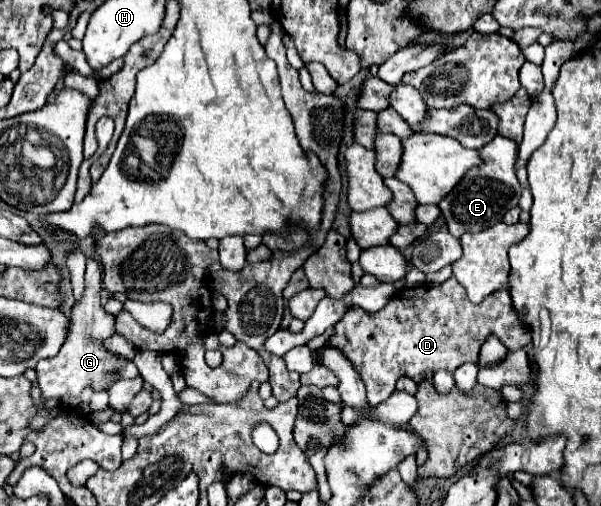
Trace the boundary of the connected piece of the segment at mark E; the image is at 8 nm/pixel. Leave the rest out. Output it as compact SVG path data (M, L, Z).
M498 135L492 143L480 149L480 157L484 159L482 167L470 169L464 179L456 185L452 193L448 193L440 201L442 215L446 219L448 231L460 239L464 233L480 233L502 221L504 213L518 205L520 199L520 181L516 179L516 159L518 159L518 143L512 139L504 139Z

